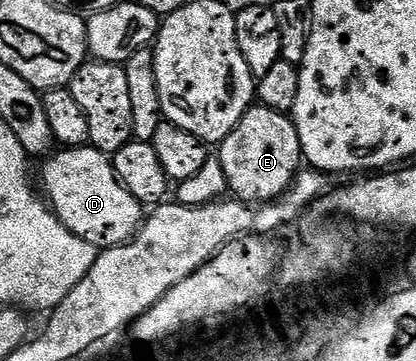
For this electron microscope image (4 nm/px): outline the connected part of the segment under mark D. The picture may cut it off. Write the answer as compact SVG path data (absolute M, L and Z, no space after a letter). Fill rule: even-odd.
M63 147L52 152L42 165L42 192L61 223L69 227L73 235L85 239L96 250L111 251L111 248L128 244L139 232L145 221L145 207L119 182L108 154L90 147Z

